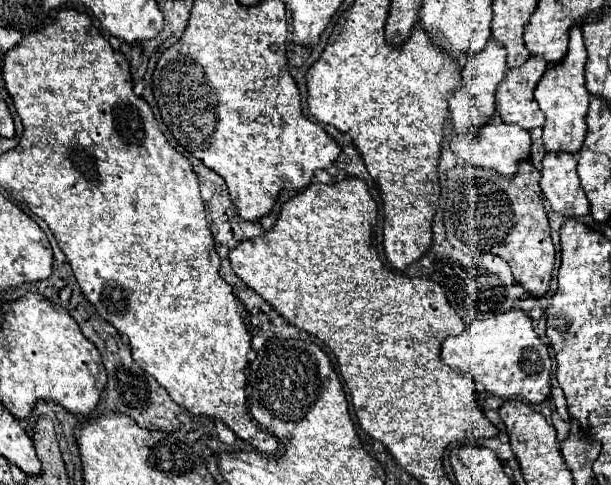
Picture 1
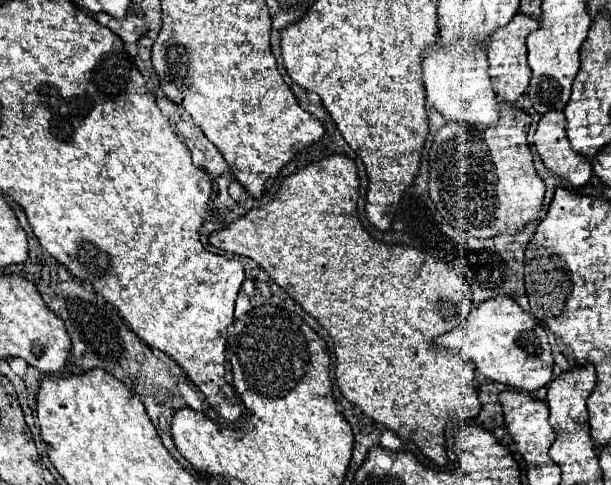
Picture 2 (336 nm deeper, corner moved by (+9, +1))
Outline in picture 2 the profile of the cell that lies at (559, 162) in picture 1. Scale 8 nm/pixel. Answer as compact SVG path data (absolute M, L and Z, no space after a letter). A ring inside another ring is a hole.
M563 111L545 113L533 135L533 145L547 169L573 187L583 187L593 175L591 161L573 151L565 133Z

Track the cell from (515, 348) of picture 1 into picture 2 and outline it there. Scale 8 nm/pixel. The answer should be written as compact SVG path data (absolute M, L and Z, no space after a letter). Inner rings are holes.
M497 295L473 307L471 315L453 331L435 339L437 347L457 349L467 355L485 377L523 391L537 391L551 383L553 355L547 331L527 315L511 297Z

